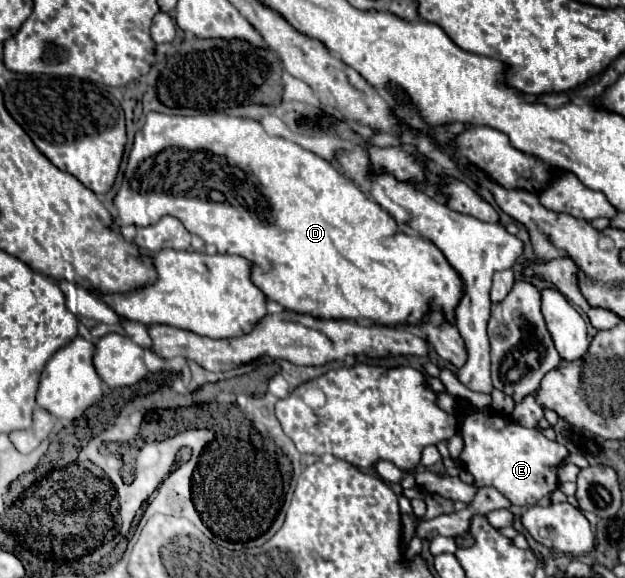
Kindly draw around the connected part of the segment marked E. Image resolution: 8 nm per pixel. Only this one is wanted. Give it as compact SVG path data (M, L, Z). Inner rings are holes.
M471 403L461 407L461 417L459 433L463 437L463 451L459 461L473 475L477 487L495 487L511 501L511 505L519 507L535 505L559 487L557 471L571 455L565 445L551 441L539 429L523 427L493 409L479 411Z

